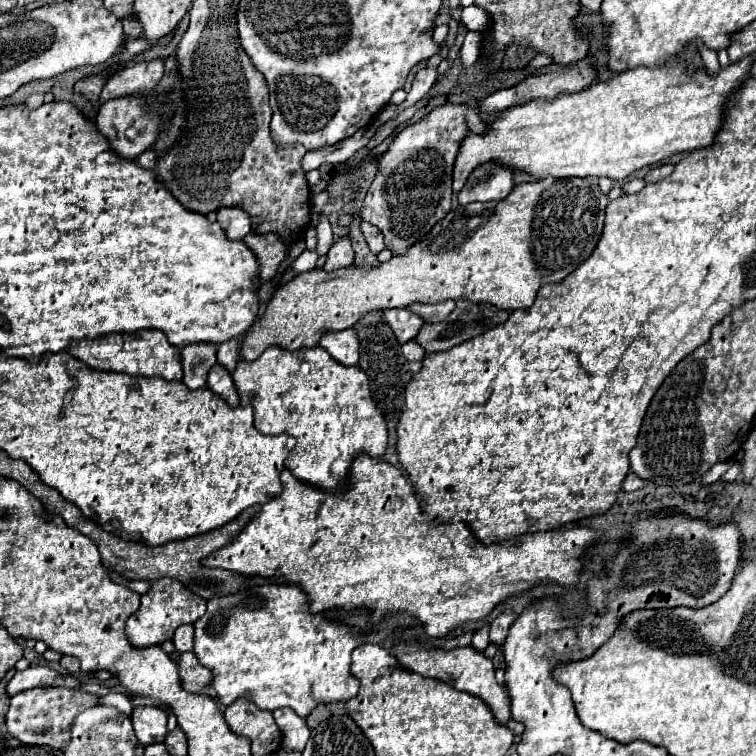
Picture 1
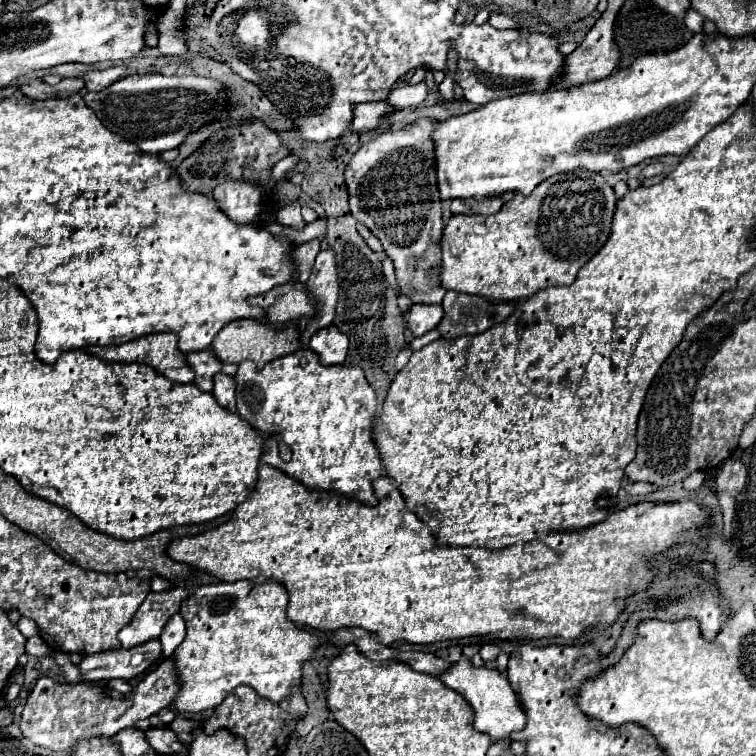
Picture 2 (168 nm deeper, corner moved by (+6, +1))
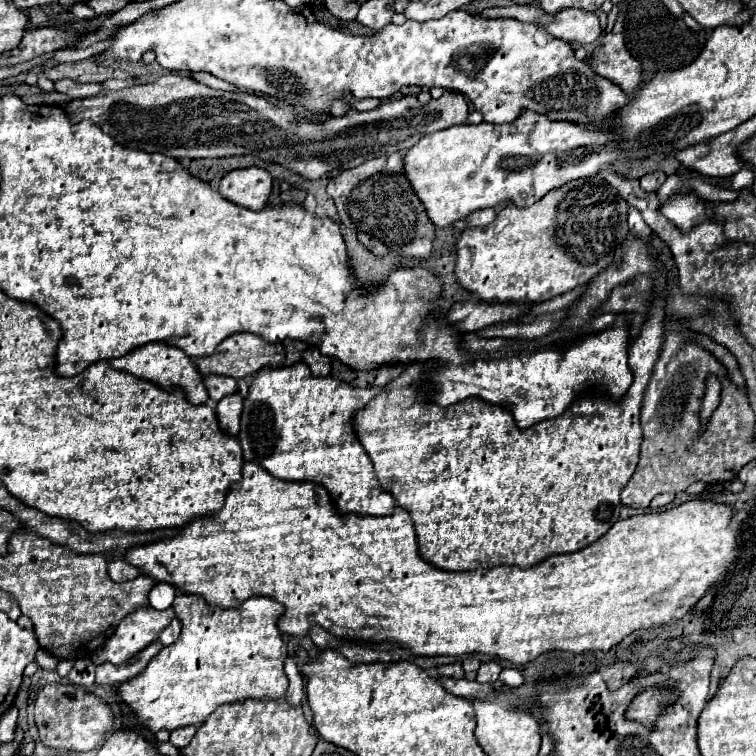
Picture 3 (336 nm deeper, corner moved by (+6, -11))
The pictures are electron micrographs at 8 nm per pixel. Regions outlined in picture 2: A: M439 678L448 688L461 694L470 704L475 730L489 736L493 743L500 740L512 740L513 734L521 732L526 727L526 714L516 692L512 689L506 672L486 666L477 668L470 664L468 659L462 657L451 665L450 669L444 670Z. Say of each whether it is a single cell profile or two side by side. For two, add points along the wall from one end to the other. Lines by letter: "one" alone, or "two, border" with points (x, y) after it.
A: one

